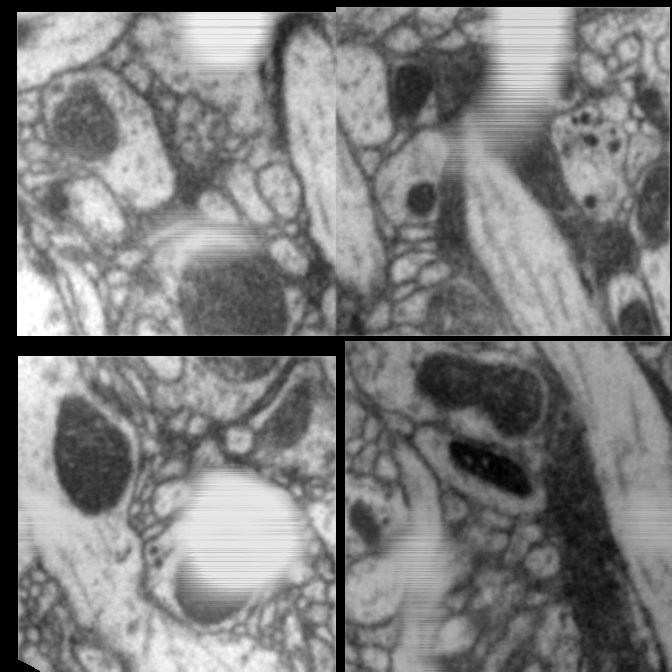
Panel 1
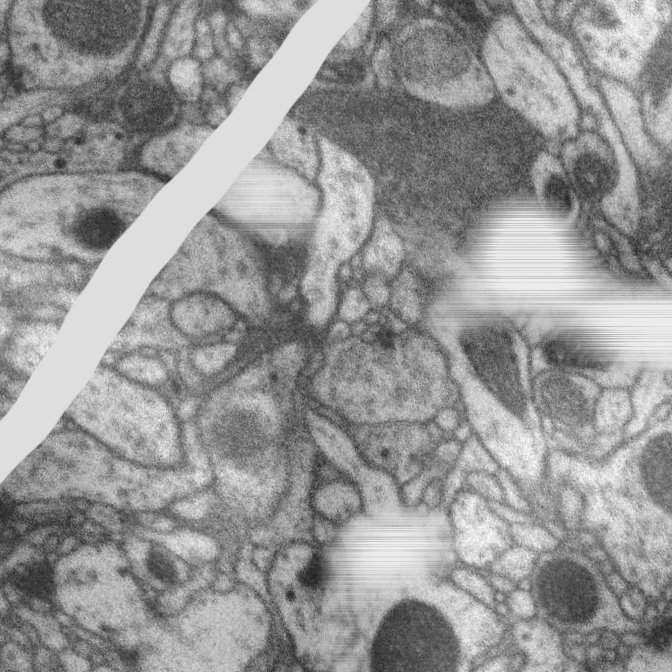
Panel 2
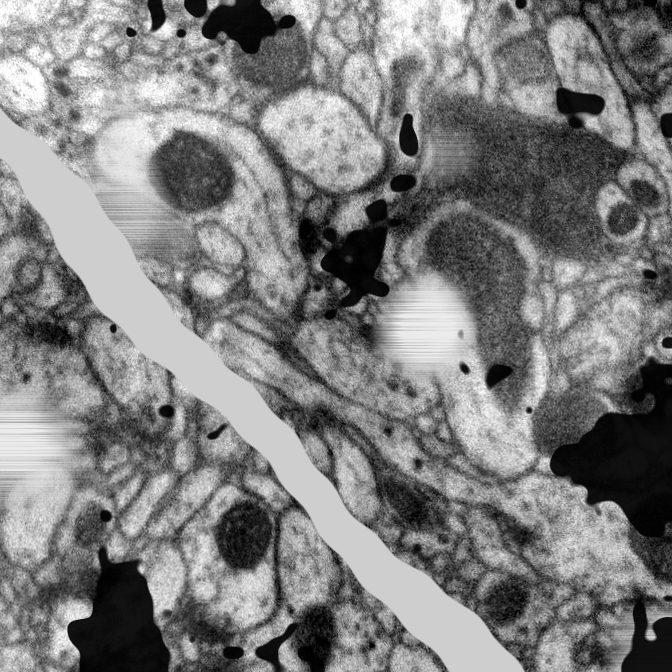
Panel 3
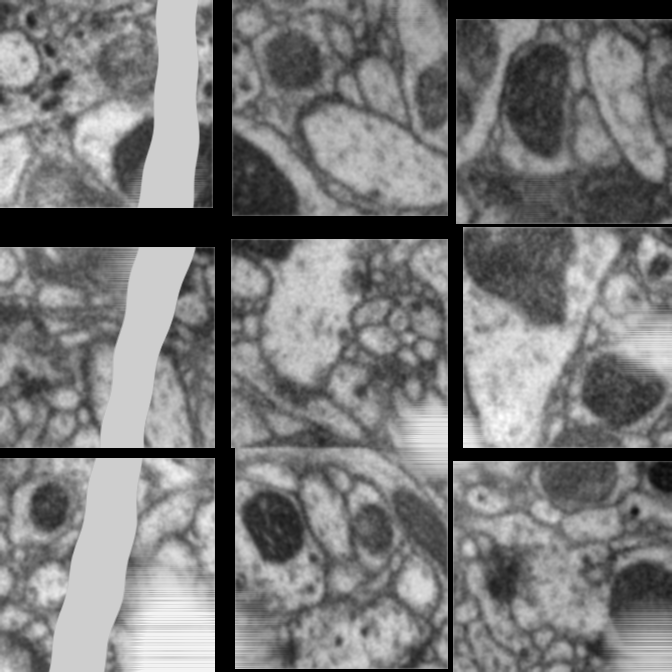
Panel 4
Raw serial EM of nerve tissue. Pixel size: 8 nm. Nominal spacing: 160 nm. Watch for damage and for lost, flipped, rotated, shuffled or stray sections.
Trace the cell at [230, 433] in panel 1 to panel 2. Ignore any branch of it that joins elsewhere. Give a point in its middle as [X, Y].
[340, 500]

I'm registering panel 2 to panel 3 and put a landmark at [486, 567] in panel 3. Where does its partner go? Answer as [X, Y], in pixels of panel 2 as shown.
[540, 561]

